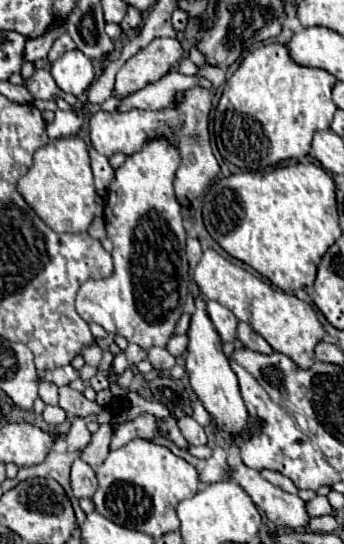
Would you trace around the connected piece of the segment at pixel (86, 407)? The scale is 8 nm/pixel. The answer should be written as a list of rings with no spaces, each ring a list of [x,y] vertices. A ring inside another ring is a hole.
[[[60,386],[60,404],[58,404],[68,418],[76,416],[88,416],[90,412],[100,412],[100,406],[96,402],[88,402],[82,392],[72,390],[70,386]]]

